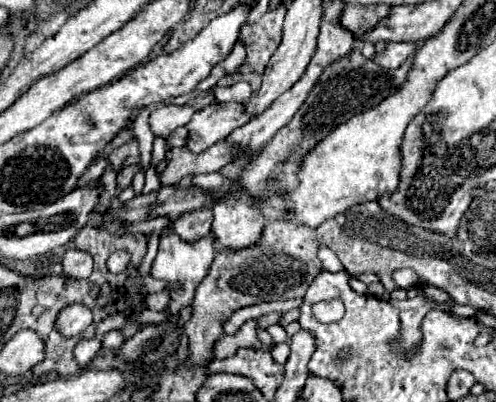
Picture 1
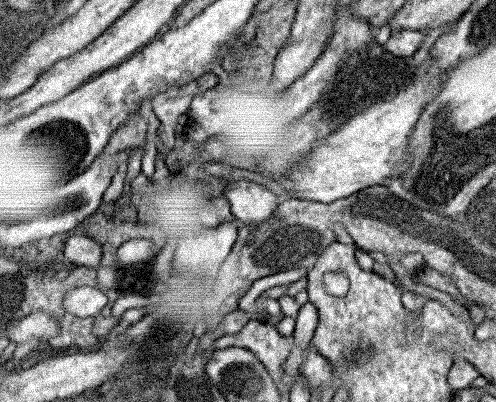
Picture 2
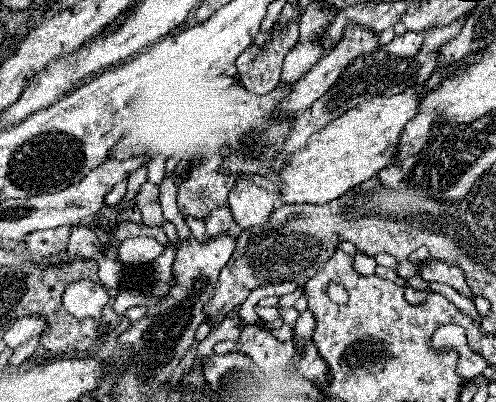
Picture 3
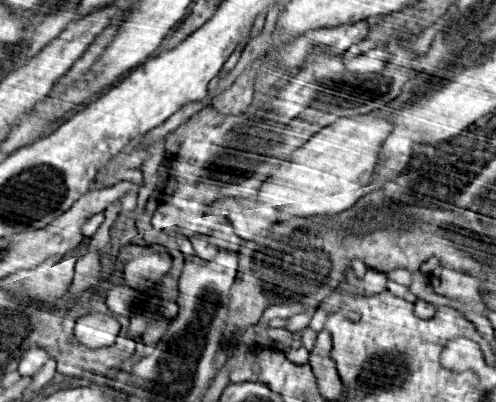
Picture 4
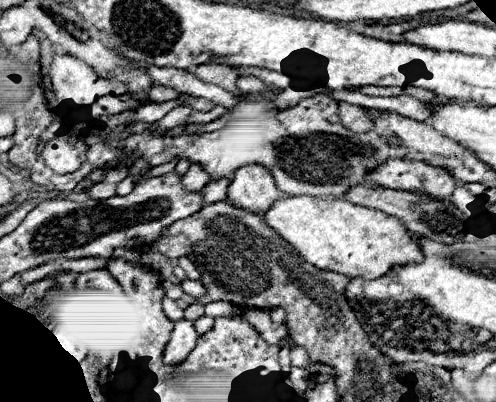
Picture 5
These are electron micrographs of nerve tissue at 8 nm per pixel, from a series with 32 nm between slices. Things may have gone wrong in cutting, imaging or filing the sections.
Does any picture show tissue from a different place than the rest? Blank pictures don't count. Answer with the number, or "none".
none

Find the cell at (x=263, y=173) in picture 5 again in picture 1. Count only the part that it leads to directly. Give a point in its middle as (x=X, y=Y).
(x=238, y=224)

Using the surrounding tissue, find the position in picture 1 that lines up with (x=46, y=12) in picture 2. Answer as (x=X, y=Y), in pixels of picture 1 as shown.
(x=27, y=28)

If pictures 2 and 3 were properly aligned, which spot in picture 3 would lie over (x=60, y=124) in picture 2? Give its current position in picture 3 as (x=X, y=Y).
(x=50, y=136)

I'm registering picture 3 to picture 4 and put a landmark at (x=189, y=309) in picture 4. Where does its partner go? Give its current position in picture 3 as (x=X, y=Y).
(x=179, y=288)

